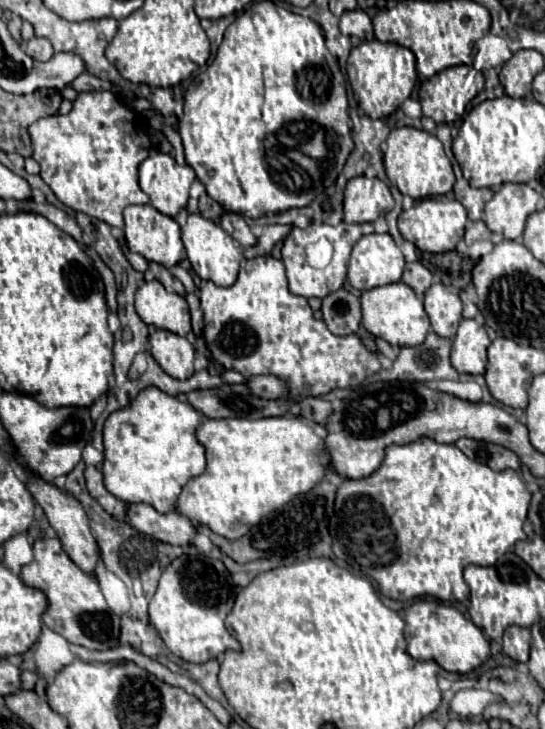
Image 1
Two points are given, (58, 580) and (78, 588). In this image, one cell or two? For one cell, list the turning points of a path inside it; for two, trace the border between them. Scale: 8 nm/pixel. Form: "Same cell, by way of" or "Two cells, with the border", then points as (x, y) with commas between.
Same cell, by way of (65, 589)

